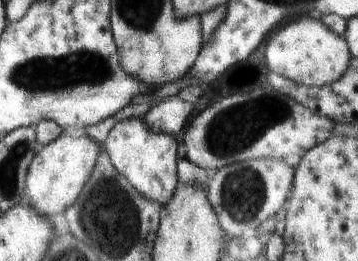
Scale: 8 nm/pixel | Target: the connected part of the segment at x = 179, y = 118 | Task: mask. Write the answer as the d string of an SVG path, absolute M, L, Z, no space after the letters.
M178 95L169 97L150 108L142 121L153 133L175 136L185 127L185 121L193 109L194 101L189 98L181 101Z

